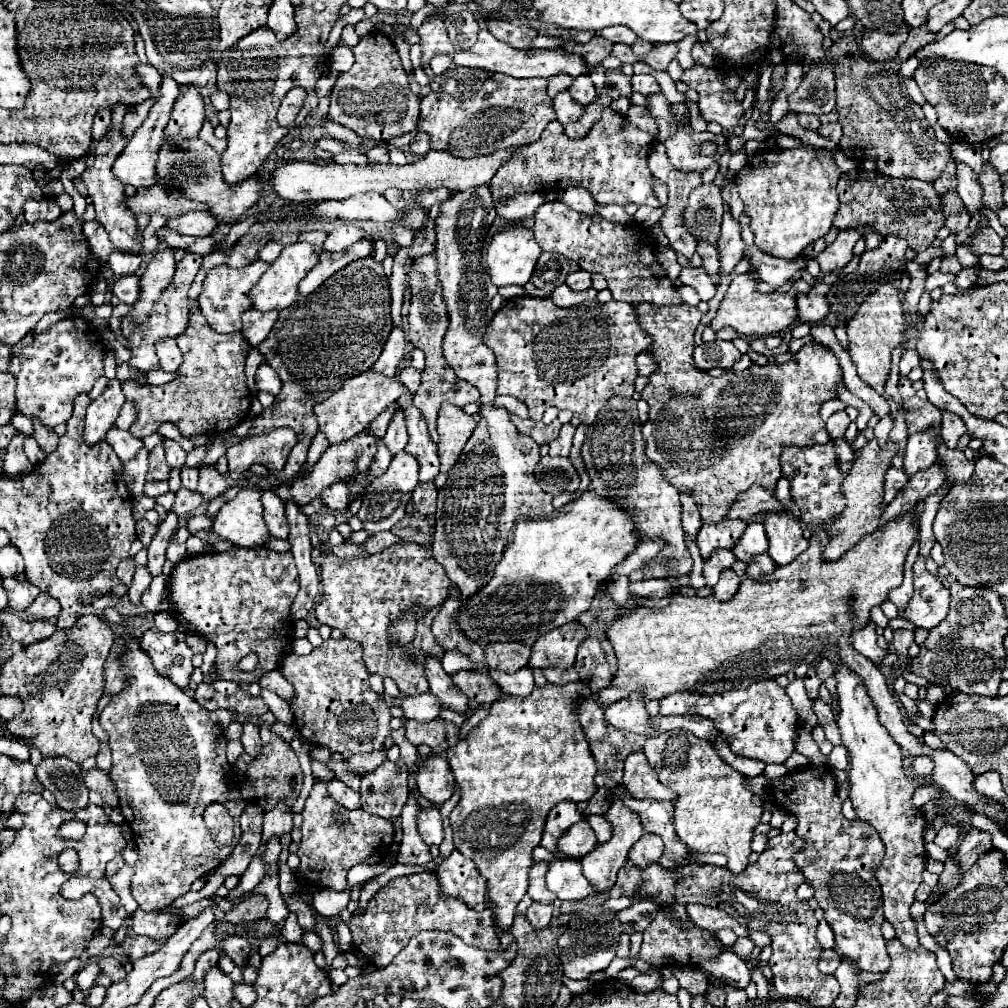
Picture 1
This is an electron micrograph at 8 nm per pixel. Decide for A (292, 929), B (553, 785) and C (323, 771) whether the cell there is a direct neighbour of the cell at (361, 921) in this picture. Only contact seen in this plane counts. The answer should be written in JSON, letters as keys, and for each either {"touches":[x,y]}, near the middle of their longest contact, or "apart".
{"A":"apart","B":{"touches":[494,915]},"C":"apart"}

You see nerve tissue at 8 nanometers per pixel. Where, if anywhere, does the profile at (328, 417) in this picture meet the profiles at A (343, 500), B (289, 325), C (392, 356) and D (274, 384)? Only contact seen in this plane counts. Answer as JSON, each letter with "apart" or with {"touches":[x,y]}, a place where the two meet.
{"A":"apart","B":{"touches":[333,393]},"C":{"touches":[381,374]},"D":"apart"}

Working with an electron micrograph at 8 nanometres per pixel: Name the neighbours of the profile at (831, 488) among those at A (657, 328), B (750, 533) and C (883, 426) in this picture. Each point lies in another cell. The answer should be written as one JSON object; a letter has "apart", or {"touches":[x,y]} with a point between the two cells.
{"A":{"touches":[798,446]},"B":"apart","C":"apart"}

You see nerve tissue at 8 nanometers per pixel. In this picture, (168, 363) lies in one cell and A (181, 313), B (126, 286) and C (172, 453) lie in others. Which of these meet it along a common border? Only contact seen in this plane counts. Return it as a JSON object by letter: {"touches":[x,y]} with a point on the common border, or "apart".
{"A":{"touches":[155,350]},"B":"apart","C":"apart"}

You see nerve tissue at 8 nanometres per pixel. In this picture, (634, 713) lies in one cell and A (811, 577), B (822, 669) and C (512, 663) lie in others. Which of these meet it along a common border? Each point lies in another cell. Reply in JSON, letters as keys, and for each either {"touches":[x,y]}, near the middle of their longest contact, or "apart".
{"A":{"touches":[627,697]},"B":"apart","C":"apart"}

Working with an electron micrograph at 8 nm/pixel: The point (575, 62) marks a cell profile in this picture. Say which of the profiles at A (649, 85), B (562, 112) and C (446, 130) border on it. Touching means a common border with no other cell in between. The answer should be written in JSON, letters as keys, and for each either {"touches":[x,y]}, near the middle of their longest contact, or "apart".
{"A":"apart","B":"apart","C":{"touches":[520,77]}}

